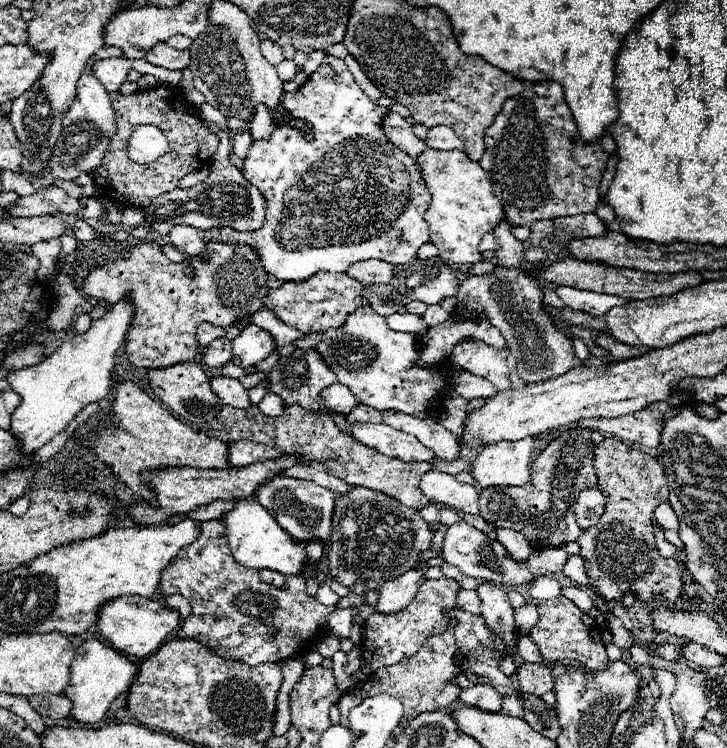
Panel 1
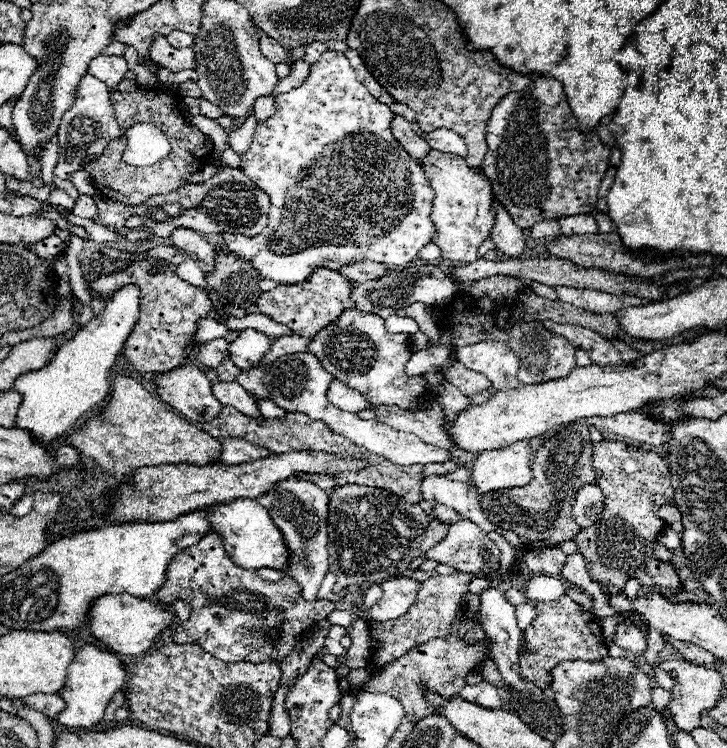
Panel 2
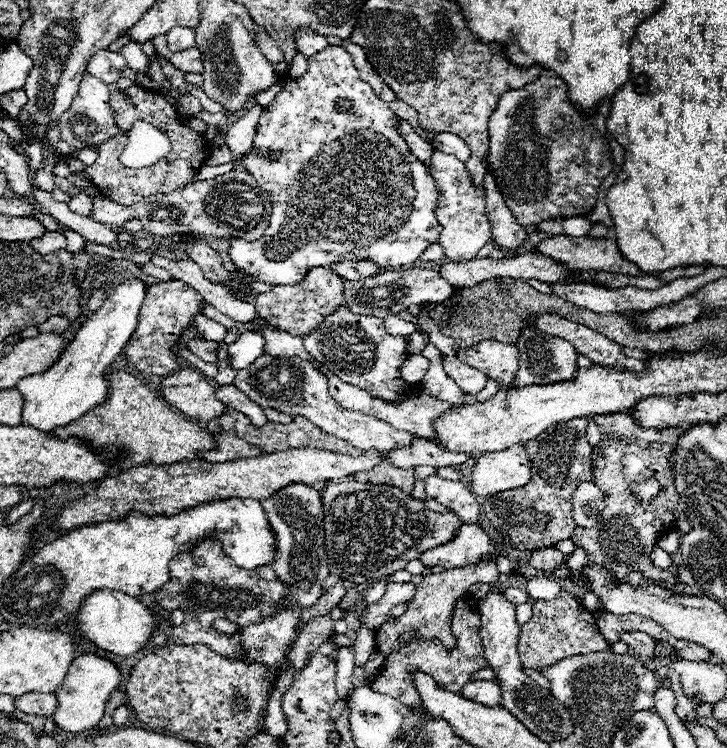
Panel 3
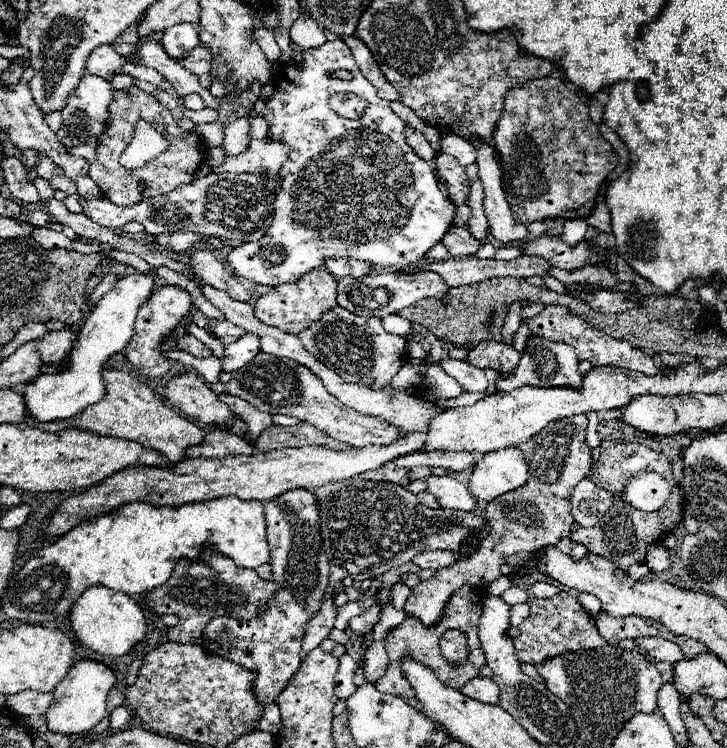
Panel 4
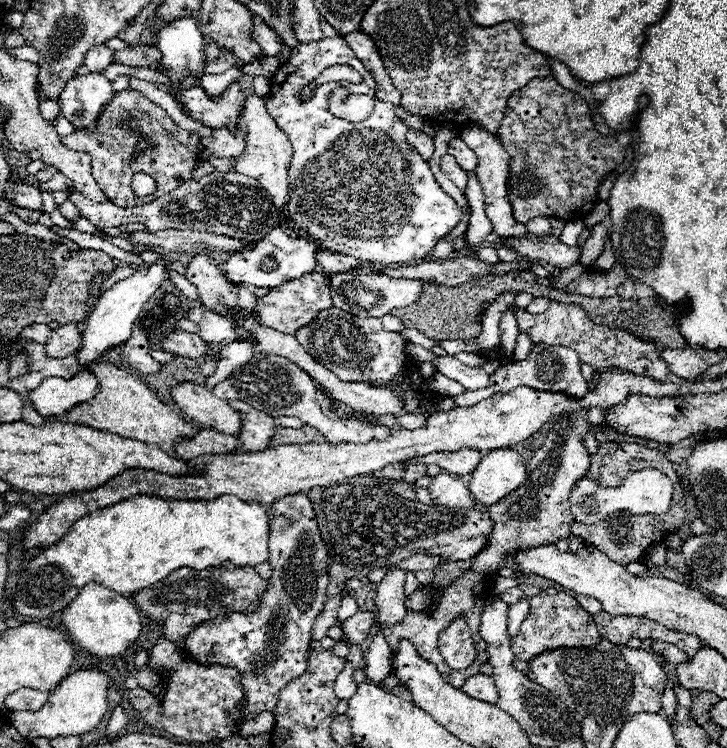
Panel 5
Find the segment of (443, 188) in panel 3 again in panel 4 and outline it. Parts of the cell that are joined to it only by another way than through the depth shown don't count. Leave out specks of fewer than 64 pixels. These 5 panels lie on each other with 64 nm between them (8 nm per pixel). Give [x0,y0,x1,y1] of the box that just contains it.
[434,154,488,258]

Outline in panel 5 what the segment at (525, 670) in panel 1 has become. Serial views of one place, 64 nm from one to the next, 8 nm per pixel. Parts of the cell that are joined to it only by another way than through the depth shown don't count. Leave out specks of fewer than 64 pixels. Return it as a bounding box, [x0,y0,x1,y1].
[512,592,602,662]

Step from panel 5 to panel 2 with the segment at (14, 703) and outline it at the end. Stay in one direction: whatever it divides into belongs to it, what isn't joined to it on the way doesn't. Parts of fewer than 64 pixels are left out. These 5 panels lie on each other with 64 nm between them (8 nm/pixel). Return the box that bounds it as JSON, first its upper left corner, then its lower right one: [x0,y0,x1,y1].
[26,694,66,718]

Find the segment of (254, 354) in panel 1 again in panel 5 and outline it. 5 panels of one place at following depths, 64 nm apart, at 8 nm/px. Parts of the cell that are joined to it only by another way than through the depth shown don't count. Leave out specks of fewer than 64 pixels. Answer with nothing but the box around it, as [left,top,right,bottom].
[206,340,254,390]

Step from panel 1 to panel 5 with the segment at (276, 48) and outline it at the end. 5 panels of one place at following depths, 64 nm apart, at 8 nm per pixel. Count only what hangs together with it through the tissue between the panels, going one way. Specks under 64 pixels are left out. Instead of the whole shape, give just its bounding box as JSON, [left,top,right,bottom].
[252,24,280,56]

